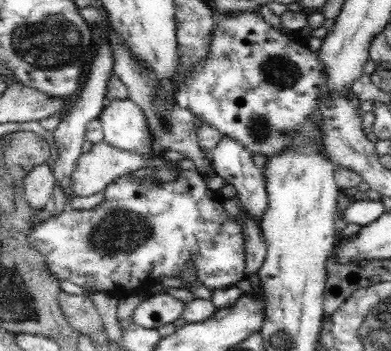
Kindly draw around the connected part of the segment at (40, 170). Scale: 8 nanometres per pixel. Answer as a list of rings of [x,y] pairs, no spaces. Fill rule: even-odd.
[[[47,163],[36,165],[23,177],[23,189],[27,204],[33,208],[45,207],[55,187],[54,173]]]

